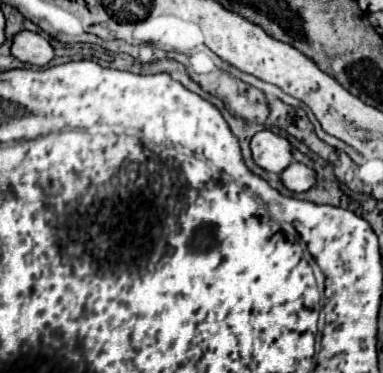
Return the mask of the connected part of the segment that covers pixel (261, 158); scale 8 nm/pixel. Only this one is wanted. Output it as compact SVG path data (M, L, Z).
M262 130L252 138L252 158L266 172L280 174L288 168L292 160L292 144L274 134L272 130Z

